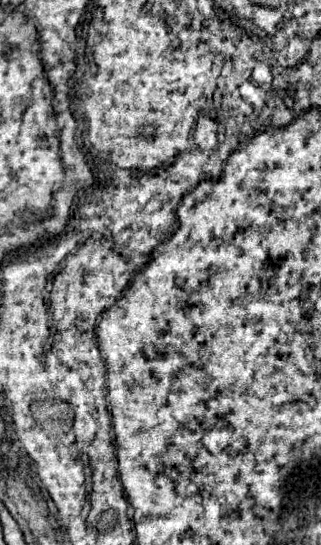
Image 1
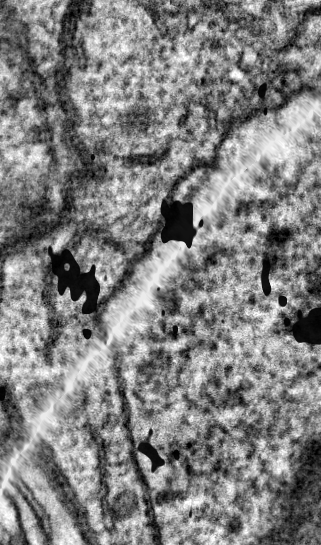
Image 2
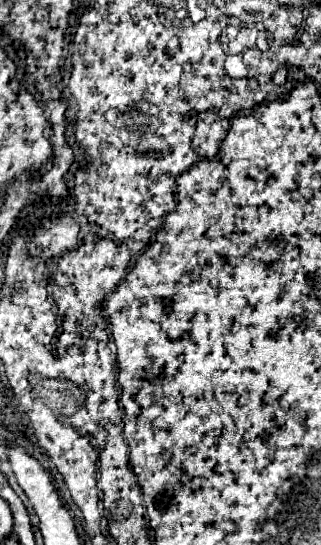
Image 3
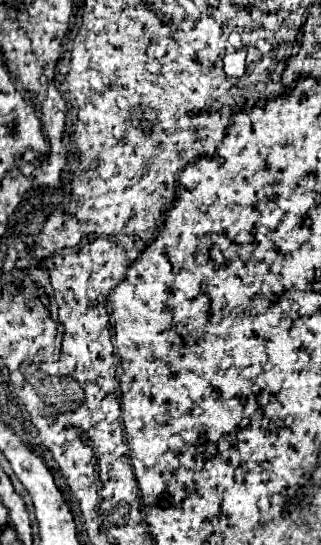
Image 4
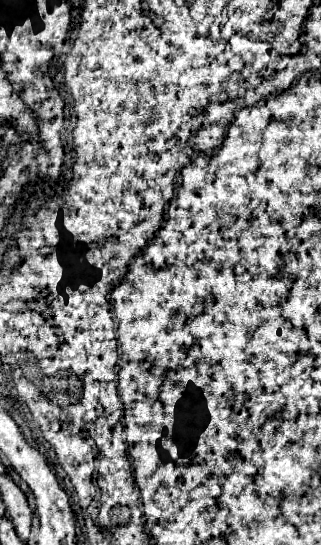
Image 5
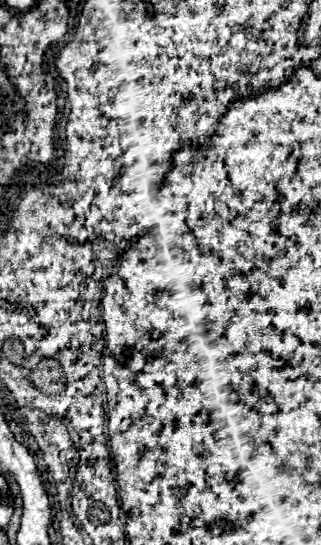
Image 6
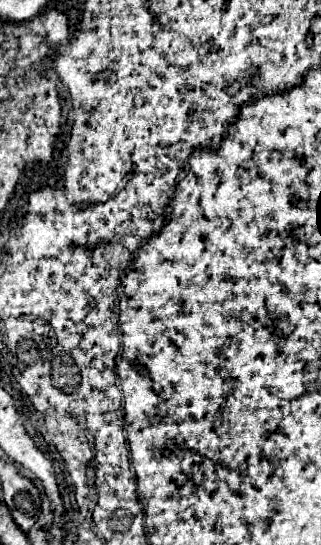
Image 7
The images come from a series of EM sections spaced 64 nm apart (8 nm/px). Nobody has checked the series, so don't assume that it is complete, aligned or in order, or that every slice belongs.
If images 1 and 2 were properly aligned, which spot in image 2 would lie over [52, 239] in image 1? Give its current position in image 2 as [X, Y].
[48, 232]

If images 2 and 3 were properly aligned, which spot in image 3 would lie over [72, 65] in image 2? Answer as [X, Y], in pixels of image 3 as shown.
[76, 61]

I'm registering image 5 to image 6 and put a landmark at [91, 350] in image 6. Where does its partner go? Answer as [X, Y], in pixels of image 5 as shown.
[106, 355]

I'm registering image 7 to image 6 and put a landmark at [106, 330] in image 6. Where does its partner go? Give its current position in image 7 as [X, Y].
[120, 334]

